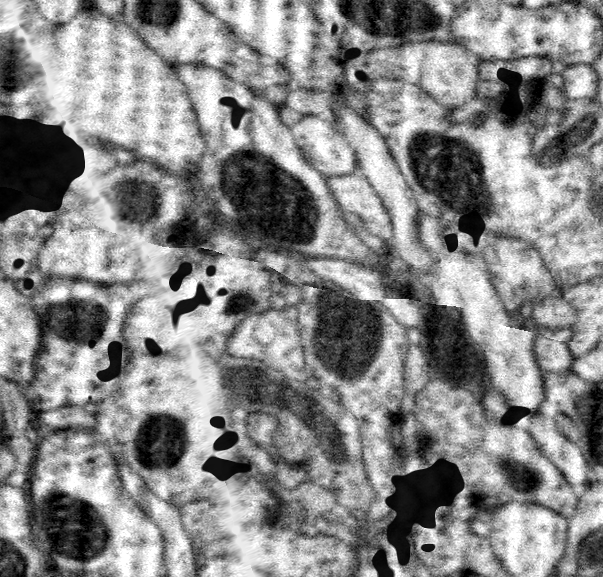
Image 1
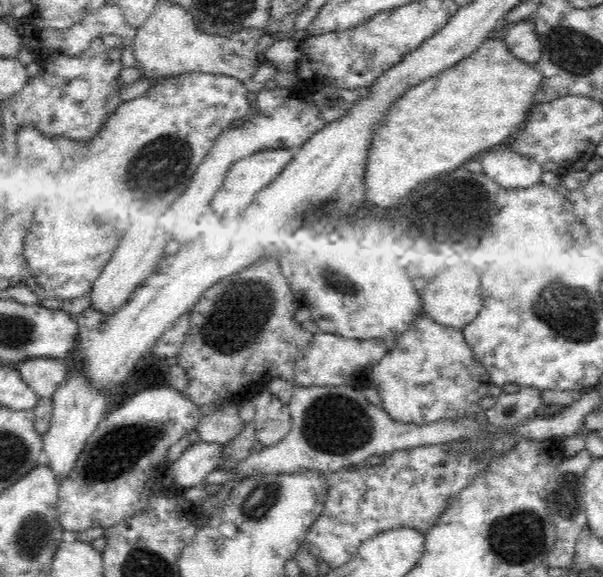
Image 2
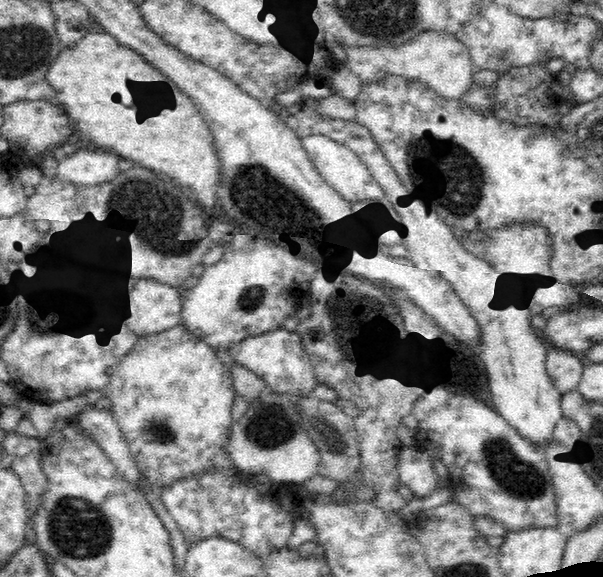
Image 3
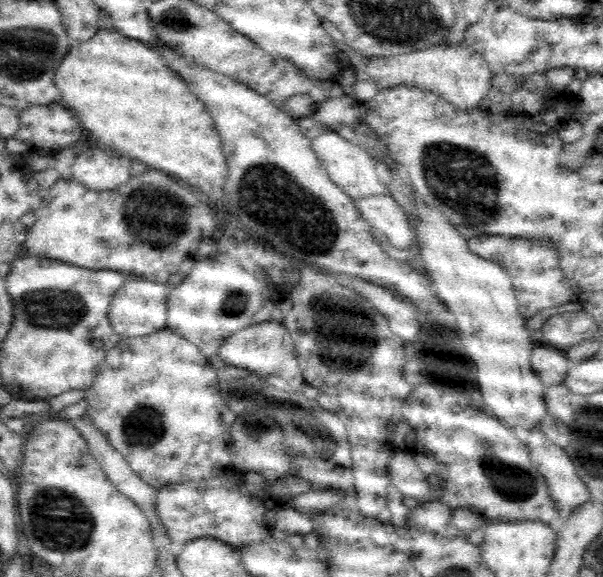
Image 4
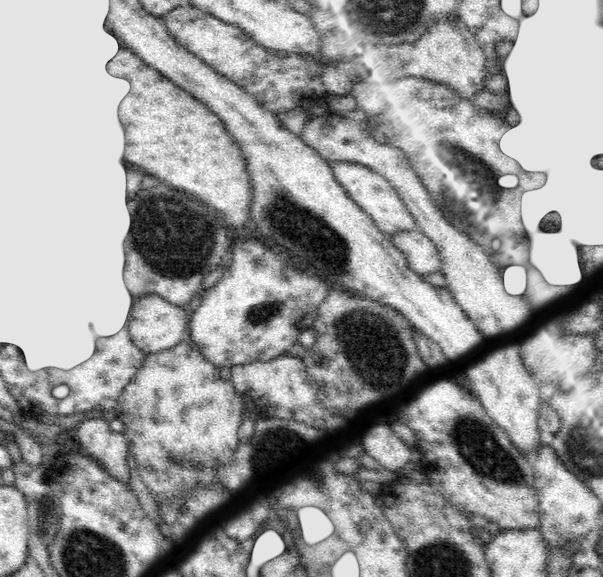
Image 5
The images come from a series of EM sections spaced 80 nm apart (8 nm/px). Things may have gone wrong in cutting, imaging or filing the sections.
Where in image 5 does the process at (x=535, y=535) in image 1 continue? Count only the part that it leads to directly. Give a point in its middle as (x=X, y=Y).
(x=517, y=559)

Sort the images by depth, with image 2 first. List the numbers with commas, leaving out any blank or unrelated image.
2, 5, 3, 4, 1

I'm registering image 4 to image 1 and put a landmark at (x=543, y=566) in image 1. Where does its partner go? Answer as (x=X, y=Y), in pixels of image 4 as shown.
(x=535, y=573)

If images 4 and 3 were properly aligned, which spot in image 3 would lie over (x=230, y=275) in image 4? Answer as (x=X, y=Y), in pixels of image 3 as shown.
(x=242, y=277)

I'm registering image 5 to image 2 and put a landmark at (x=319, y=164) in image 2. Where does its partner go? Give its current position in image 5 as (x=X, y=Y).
(x=306, y=184)

